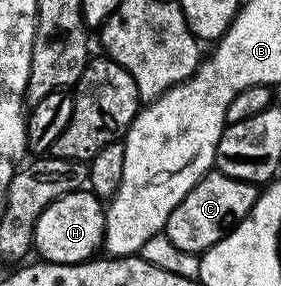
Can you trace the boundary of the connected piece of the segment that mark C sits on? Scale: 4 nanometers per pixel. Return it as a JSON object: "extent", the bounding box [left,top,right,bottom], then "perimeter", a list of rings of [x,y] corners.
{"extent":[165,171,259,254],"perimeter":[[[211,171],[202,177],[184,195],[184,199],[168,215],[168,223],[165,227],[165,235],[180,251],[203,254],[222,240],[239,221],[246,218],[256,203],[259,186],[253,181],[241,181],[235,177],[229,177],[217,171]]]}

